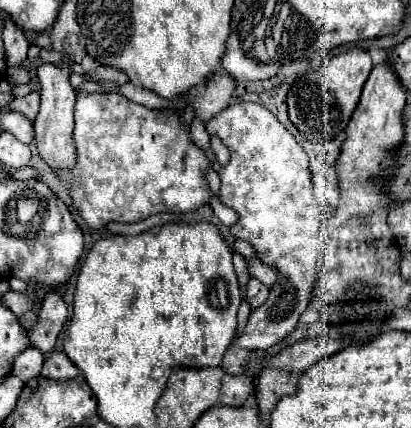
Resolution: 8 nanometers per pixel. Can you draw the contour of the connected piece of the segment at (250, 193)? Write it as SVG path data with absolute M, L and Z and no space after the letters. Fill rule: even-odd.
M258 103L230 105L206 123L206 131L210 137L216 133L230 151L230 163L218 171L222 181L218 197L238 213L238 223L230 227L230 233L250 243L258 259L278 271L266 303L262 309L250 313L248 325L234 337L232 345L248 351L268 349L294 331L308 307L314 289L314 271L322 255L318 229L326 219L324 209L314 195L304 149L268 109Z

